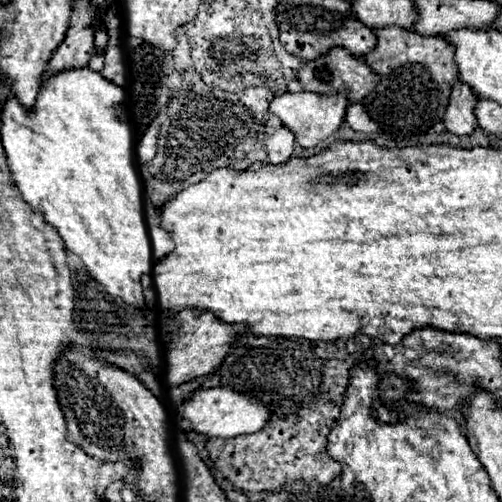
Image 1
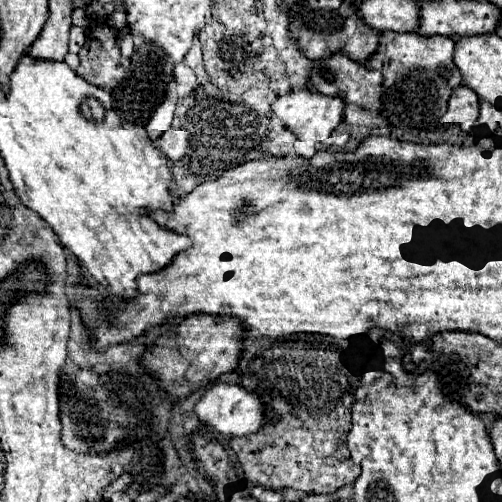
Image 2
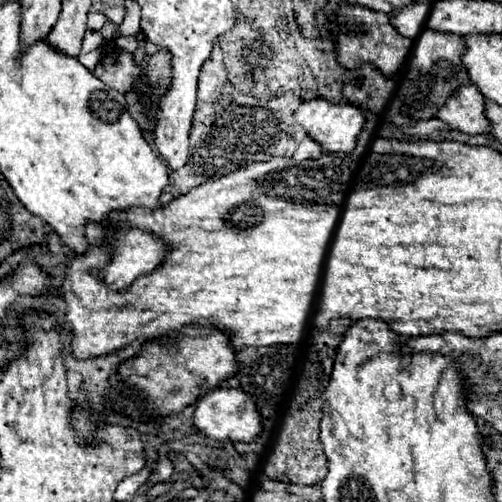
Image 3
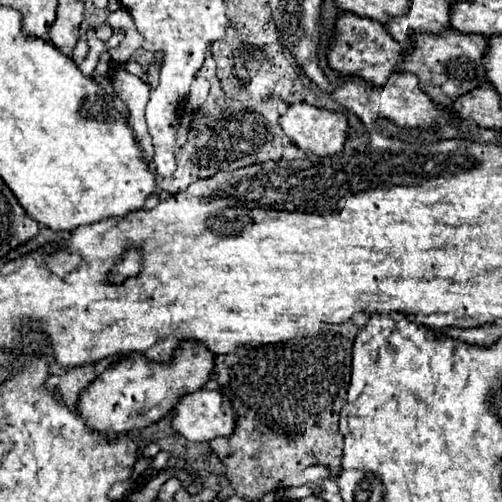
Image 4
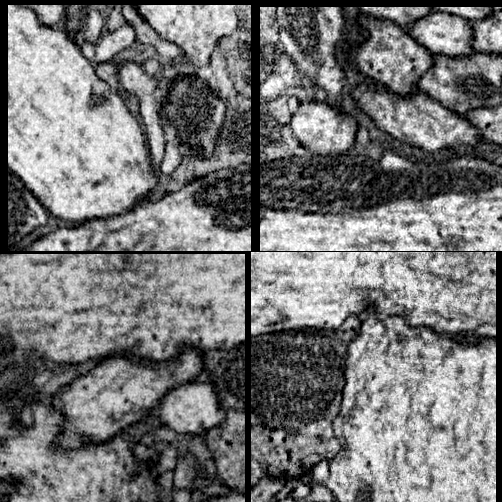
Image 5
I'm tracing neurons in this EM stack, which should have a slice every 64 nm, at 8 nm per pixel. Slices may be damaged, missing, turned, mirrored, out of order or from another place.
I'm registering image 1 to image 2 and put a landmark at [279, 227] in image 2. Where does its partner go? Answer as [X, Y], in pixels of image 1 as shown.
[258, 228]

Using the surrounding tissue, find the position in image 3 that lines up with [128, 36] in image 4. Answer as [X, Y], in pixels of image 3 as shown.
[133, 29]

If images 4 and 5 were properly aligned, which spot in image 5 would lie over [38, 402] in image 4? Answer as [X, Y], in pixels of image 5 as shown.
[33, 396]

